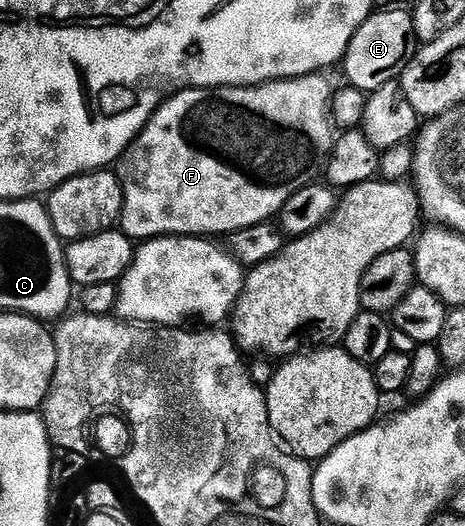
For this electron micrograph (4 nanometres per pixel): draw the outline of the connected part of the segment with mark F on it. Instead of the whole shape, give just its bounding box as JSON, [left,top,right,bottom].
[118,76,334,243]

